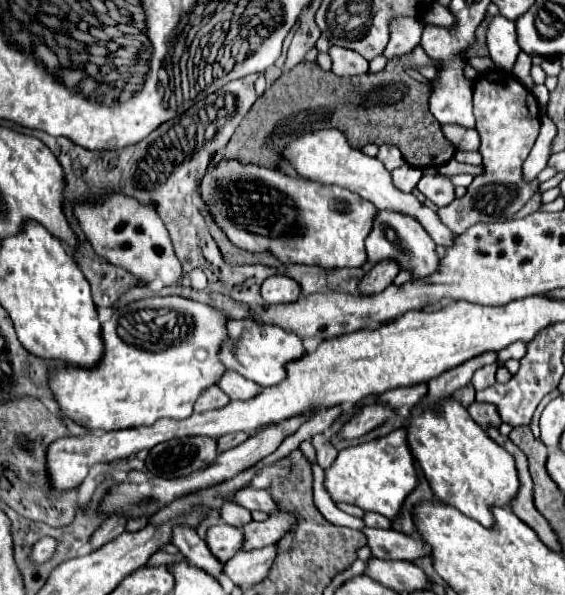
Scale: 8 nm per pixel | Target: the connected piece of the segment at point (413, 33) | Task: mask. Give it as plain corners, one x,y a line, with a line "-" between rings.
393,19
391,21
391,39
385,49
385,57
403,57
413,51
411,39
419,39
425,23
421,19

